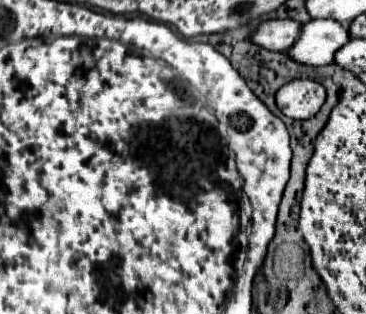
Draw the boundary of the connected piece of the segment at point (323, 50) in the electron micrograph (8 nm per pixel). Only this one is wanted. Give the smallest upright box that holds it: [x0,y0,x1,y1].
[288,20,350,66]

